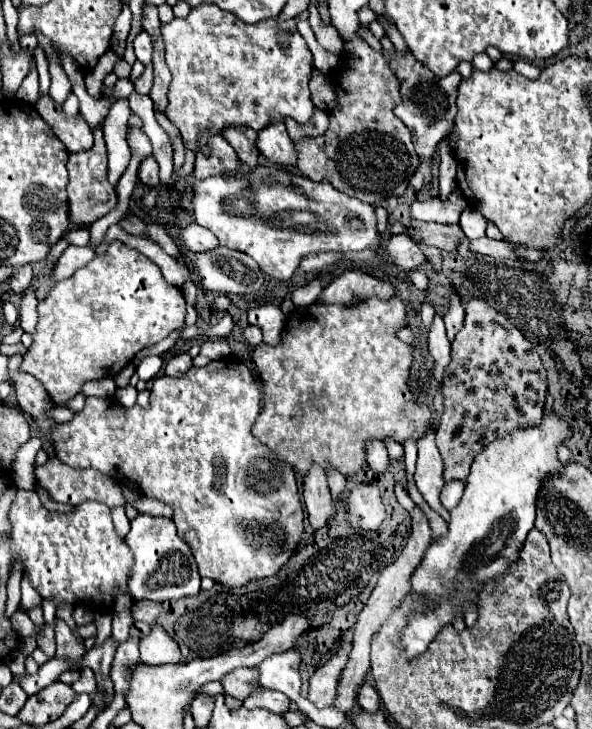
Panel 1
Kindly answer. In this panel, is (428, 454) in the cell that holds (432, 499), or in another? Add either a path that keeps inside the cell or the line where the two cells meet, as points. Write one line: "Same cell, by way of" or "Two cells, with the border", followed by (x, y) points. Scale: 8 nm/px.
Same cell, by way of (429, 477)

